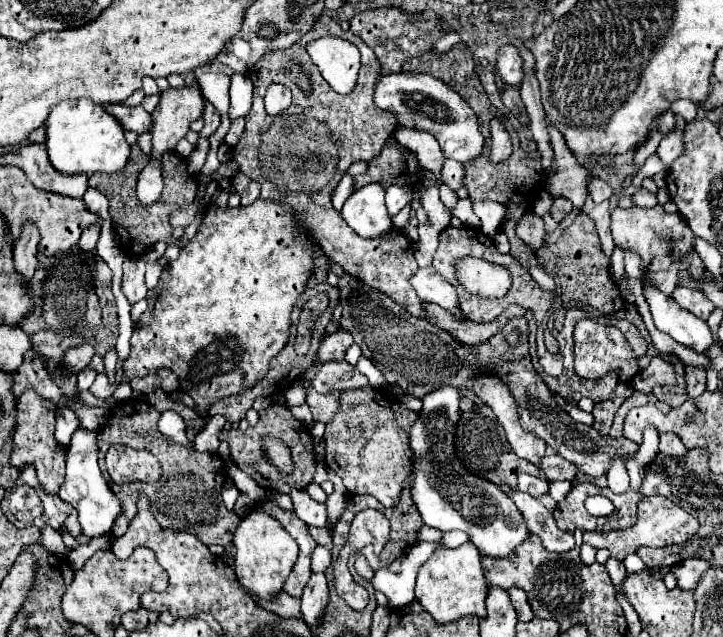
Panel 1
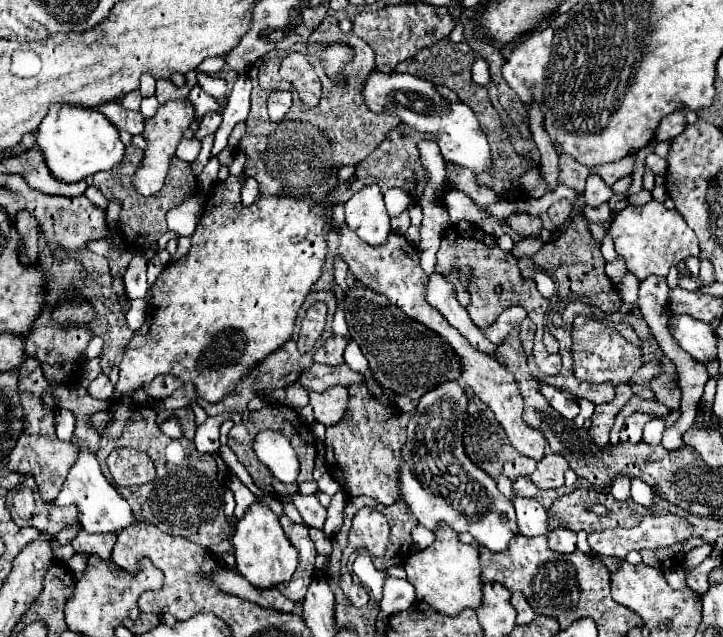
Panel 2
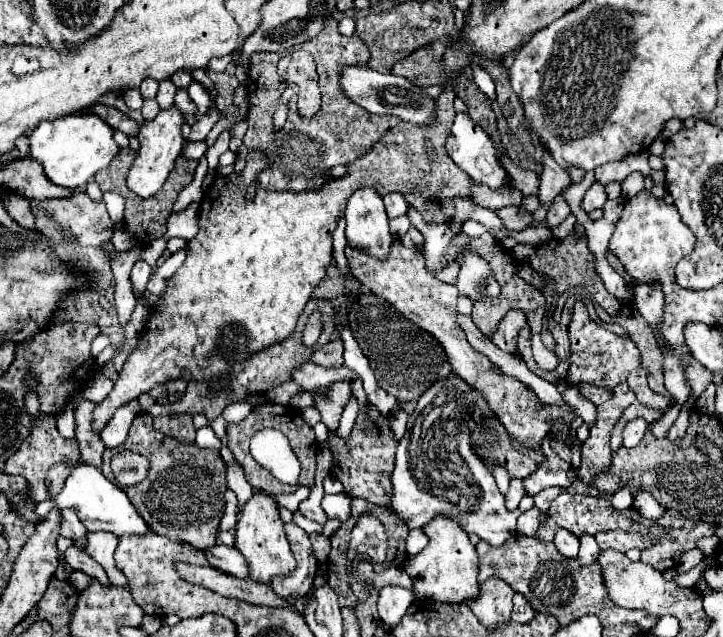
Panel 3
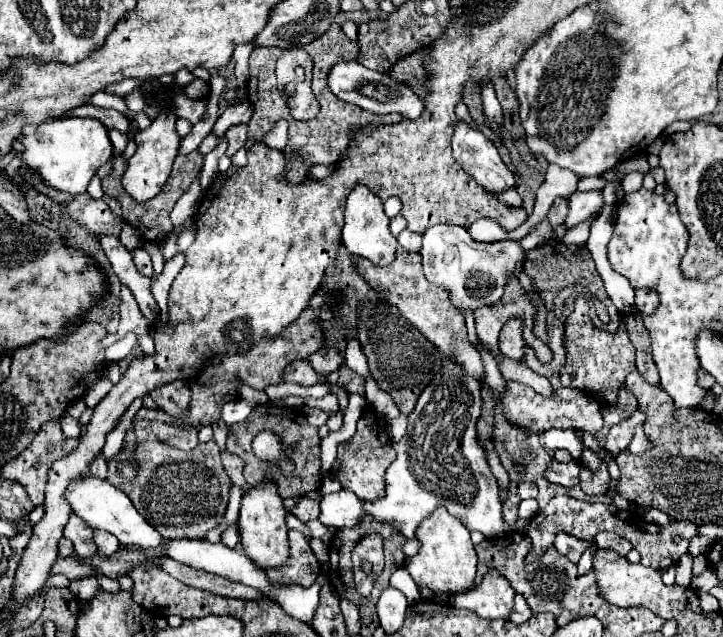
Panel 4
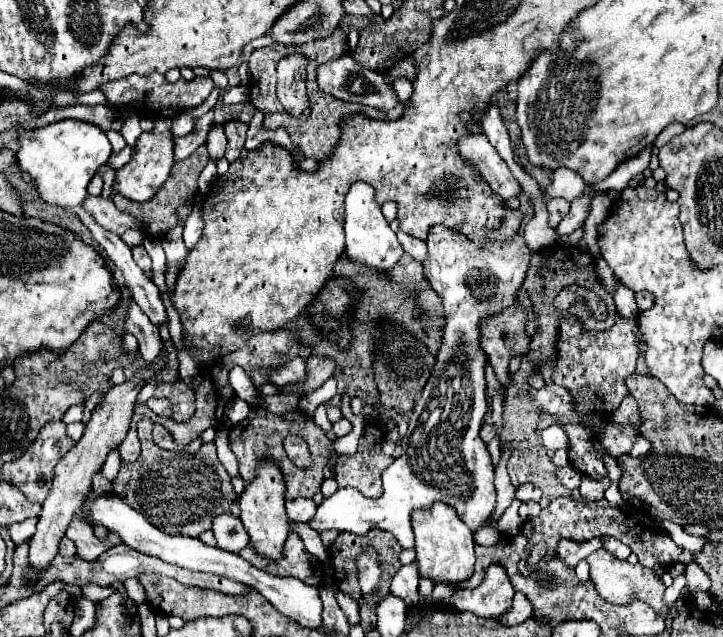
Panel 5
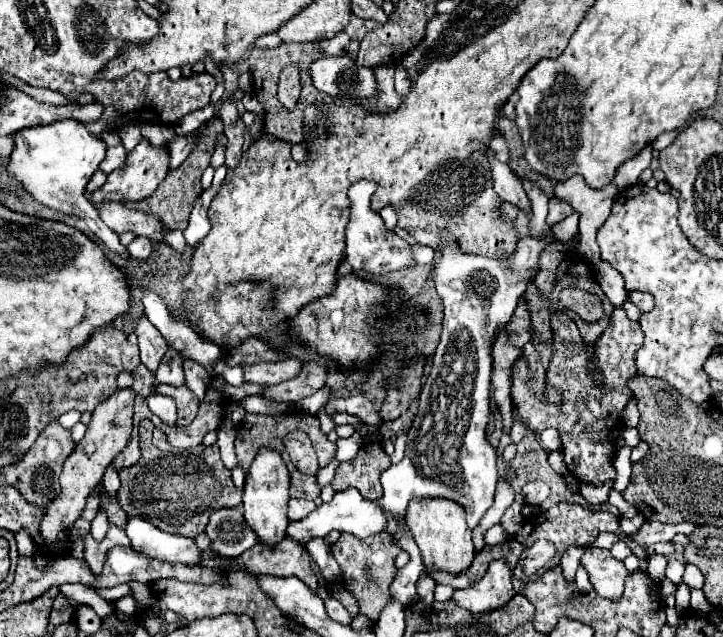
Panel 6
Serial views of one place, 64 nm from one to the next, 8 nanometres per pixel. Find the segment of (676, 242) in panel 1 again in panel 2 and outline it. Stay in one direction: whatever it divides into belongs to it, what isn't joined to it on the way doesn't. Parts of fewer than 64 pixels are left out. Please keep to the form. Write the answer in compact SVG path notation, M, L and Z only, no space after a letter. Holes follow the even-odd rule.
M650 200L644 206L628 204L612 222L610 238L618 256L624 258L628 272L632 272L638 280L644 280L650 274L668 274L672 266L689 256L702 261L696 234L684 222L684 218L676 210L668 210L662 202L656 200Z

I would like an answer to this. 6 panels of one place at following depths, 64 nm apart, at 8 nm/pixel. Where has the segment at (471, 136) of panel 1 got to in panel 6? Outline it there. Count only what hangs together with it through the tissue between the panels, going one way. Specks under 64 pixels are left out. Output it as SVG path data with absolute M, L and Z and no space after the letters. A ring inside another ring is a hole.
M350 56L314 60L310 64L310 78L320 92L326 92L334 98L358 102L378 94L374 70L356 66ZM486 146L486 156L492 168L492 178L494 178L494 192L504 200L514 206L518 206L522 212L530 214L530 198L522 188L522 182L512 174L508 164L502 164L496 160L496 154L492 148Z

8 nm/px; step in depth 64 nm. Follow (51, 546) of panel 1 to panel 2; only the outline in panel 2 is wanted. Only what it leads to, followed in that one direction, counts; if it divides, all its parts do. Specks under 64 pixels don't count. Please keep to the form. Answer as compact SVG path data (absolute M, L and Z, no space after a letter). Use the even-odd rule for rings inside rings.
M52 540L52 550L54 550L54 554L56 554L56 558L58 558L60 562L68 562L68 560L76 554L76 550L74 550L72 546L60 546L60 544L54 542L54 540Z

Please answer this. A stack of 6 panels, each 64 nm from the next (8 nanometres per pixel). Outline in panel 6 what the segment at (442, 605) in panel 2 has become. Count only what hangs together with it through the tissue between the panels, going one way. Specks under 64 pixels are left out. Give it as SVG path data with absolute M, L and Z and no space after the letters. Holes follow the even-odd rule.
M412 498L406 508L406 524L422 552L422 562L432 570L466 570L474 560L472 530L466 524L464 508L448 498Z

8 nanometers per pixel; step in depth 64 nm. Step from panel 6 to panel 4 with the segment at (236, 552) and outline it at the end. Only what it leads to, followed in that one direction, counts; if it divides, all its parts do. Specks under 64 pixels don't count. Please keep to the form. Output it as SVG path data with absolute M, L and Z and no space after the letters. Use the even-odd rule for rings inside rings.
M230 524L230 526L226 526L224 528L224 532L220 534L222 536L222 544L224 546L228 546L228 548L234 548L234 550L240 550L238 546L240 546L240 528L238 528L238 524Z

